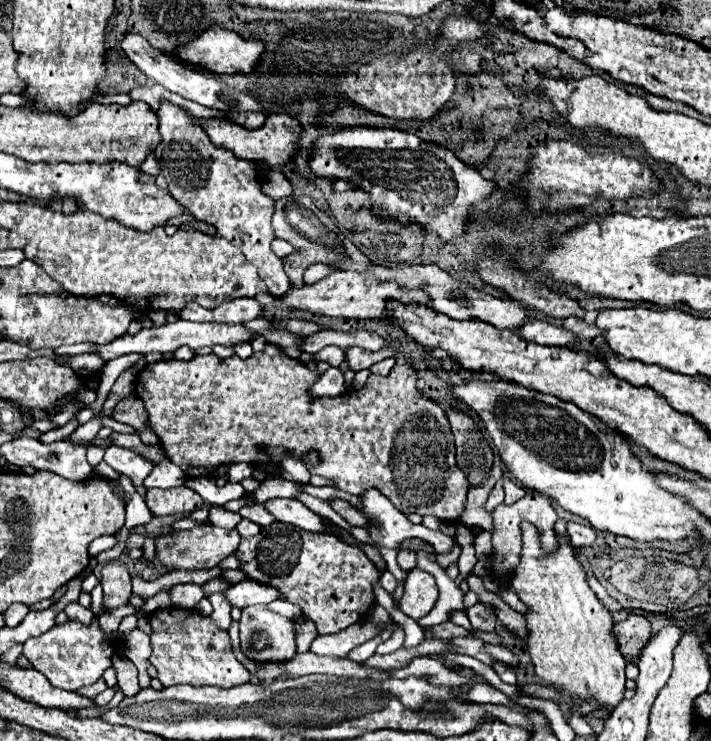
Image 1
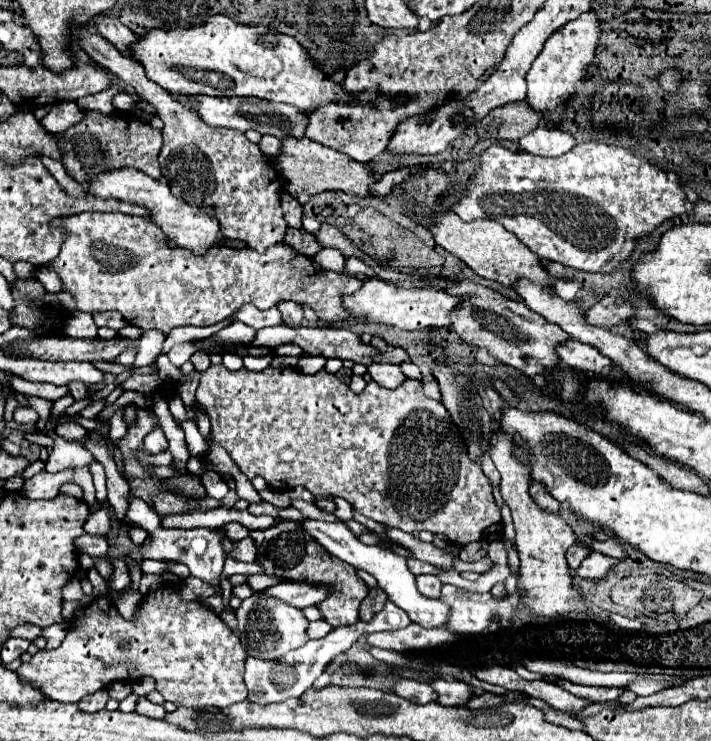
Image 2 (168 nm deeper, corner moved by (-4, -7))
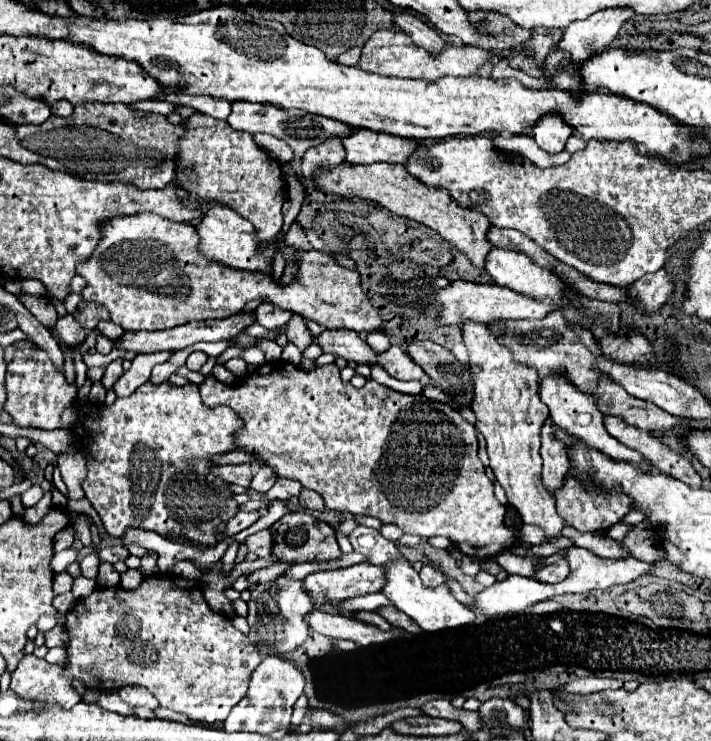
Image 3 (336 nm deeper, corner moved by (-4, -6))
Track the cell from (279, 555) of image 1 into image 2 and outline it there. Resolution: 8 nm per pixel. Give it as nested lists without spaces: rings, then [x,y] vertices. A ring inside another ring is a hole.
[[[278,521],[274,527],[268,527],[264,531],[250,531],[250,537],[254,539],[258,547],[256,563],[264,567],[268,575],[278,575],[288,581],[308,581],[308,583],[326,583],[332,589],[332,595],[318,603],[320,611],[324,613],[324,619],[332,627],[352,625],[358,621],[358,607],[362,599],[368,595],[366,583],[356,575],[354,567],[336,559],[334,555],[328,555],[312,535],[304,533],[304,527],[296,521]]]

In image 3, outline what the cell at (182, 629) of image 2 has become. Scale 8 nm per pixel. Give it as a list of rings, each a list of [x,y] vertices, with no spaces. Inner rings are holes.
[[[150,576],[134,592],[118,588],[98,588],[88,598],[78,600],[66,614],[66,660],[64,664],[48,664],[34,654],[24,656],[12,672],[10,690],[24,698],[52,698],[60,706],[72,708],[82,696],[74,688],[74,680],[94,690],[120,690],[122,686],[144,686],[158,700],[162,708],[182,712],[194,720],[218,722],[226,720],[230,710],[244,698],[248,690],[248,674],[262,662],[260,652],[250,646],[248,636],[238,632],[230,618],[214,612],[202,594],[198,580],[184,580],[182,576]]]

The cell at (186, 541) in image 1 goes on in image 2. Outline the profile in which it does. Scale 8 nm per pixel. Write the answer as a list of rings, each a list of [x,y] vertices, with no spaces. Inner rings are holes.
[[[250,537],[238,541],[232,545],[232,553],[230,553],[234,559],[238,561],[254,561],[256,559],[256,545]]]

